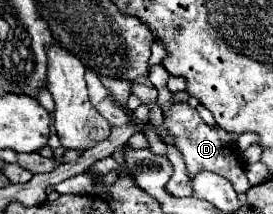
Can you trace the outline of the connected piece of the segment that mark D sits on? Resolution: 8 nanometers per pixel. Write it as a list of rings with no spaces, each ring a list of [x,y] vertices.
[[[179,102],[179,104],[173,104],[169,106],[165,112],[165,128],[159,132],[159,136],[163,134],[173,134],[175,136],[175,146],[181,150],[181,154],[185,156],[185,162],[187,162],[187,172],[189,172],[189,178],[195,176],[197,172],[201,170],[211,170],[211,172],[217,172],[221,176],[225,176],[237,194],[243,194],[251,188],[247,176],[245,176],[245,170],[243,166],[239,166],[239,158],[237,158],[237,148],[235,148],[235,142],[237,142],[237,136],[221,130],[221,128],[211,128],[203,122],[203,118],[199,116],[199,112],[195,108],[191,108],[187,102]]]

